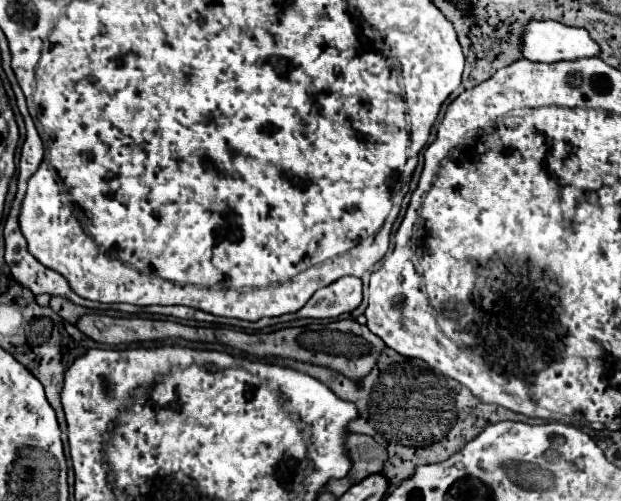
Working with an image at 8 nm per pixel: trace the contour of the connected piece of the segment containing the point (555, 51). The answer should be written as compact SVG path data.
M531 21L527 25L527 31L523 35L523 57L529 61L545 61L545 63L555 63L555 61L575 61L581 57L599 57L601 47L589 37L587 29L581 27L567 27L557 21Z

